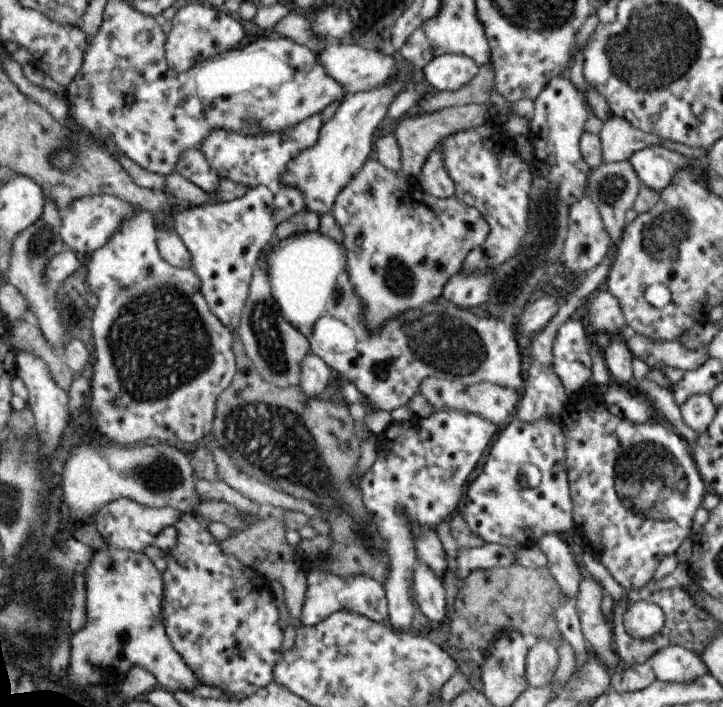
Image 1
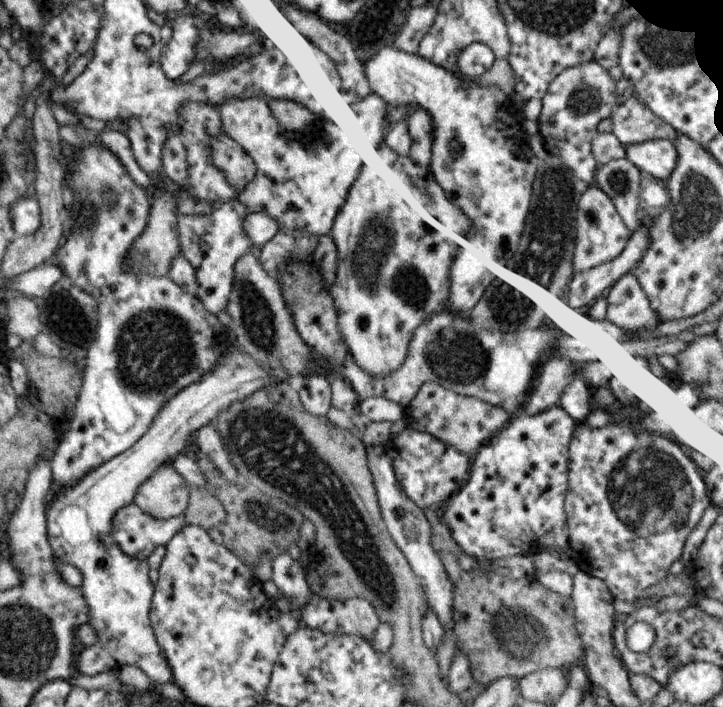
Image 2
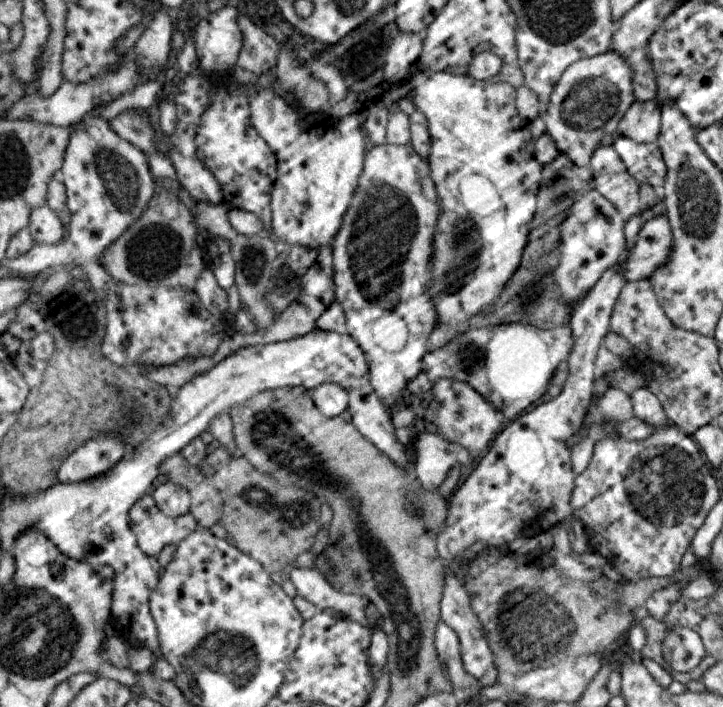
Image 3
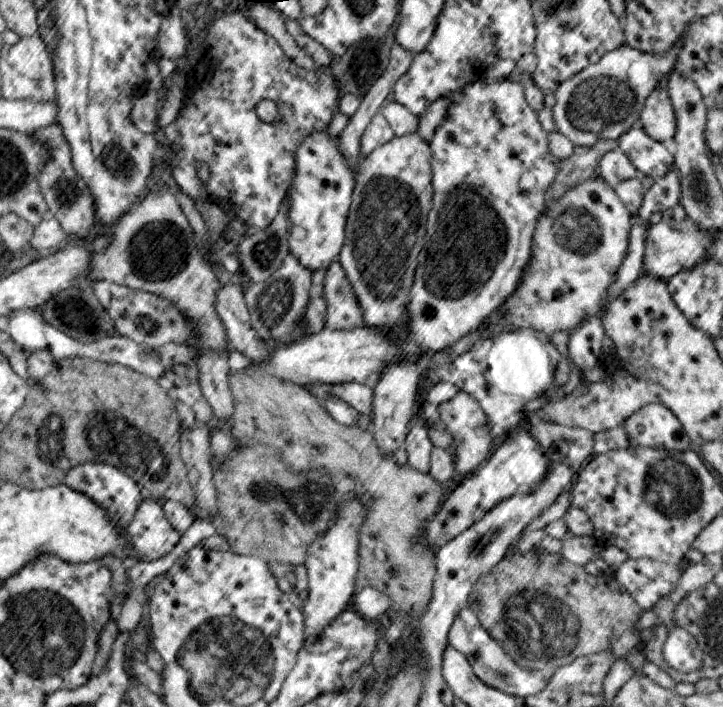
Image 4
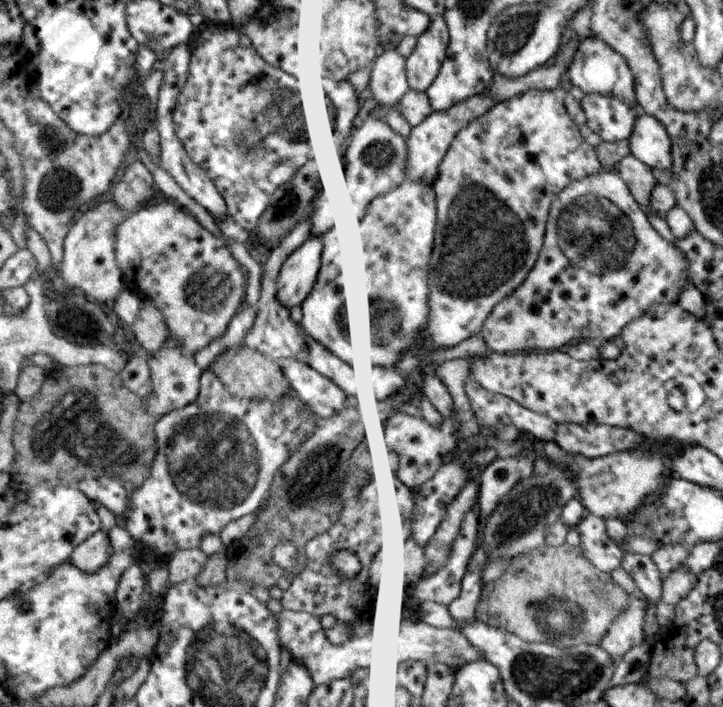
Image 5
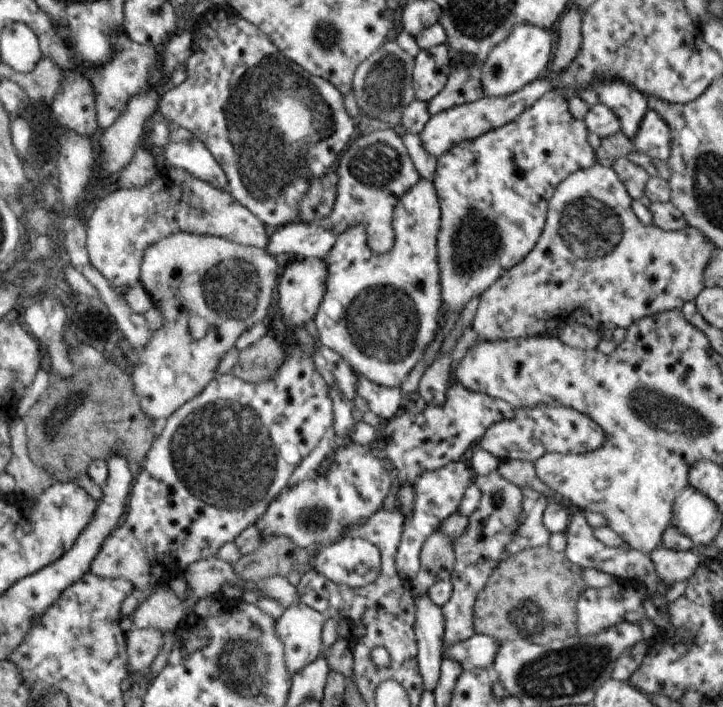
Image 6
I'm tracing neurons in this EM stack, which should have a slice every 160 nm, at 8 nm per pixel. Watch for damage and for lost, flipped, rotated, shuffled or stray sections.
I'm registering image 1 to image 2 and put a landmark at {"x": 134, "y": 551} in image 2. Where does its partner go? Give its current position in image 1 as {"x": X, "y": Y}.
{"x": 141, "y": 544}

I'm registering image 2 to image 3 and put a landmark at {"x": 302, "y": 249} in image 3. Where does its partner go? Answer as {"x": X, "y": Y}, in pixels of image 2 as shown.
{"x": 297, "y": 254}

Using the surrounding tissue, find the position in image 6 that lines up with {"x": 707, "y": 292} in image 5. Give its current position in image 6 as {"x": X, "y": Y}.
{"x": 696, "y": 283}

